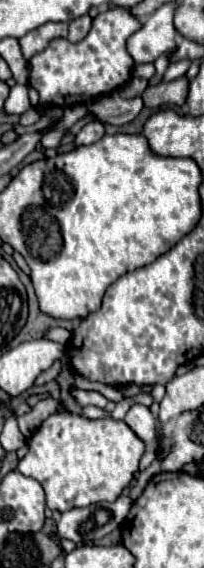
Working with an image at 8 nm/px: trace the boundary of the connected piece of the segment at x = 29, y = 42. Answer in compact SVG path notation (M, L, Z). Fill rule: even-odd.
M46 22L44 26L38 26L36 30L30 30L24 38L20 38L20 48L26 60L30 60L34 54L42 52L48 42L54 38L66 38L68 36L68 24L66 22Z

